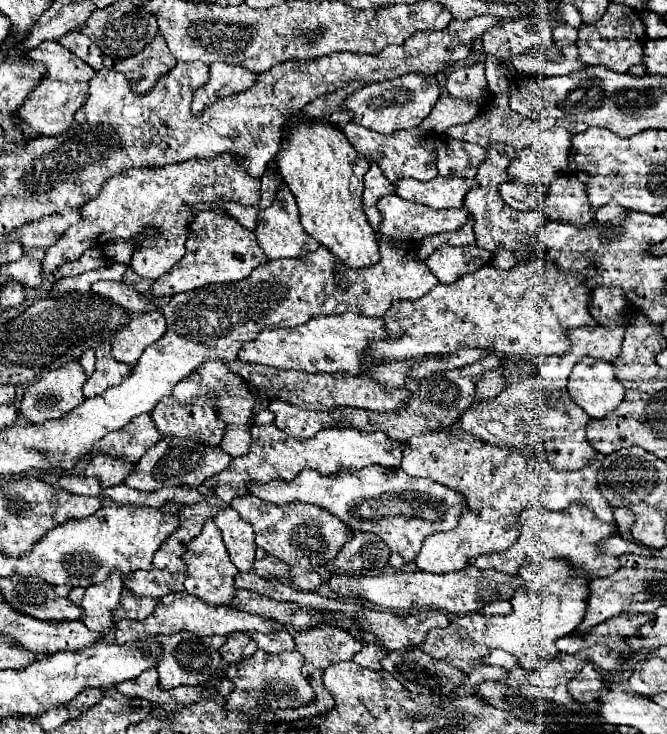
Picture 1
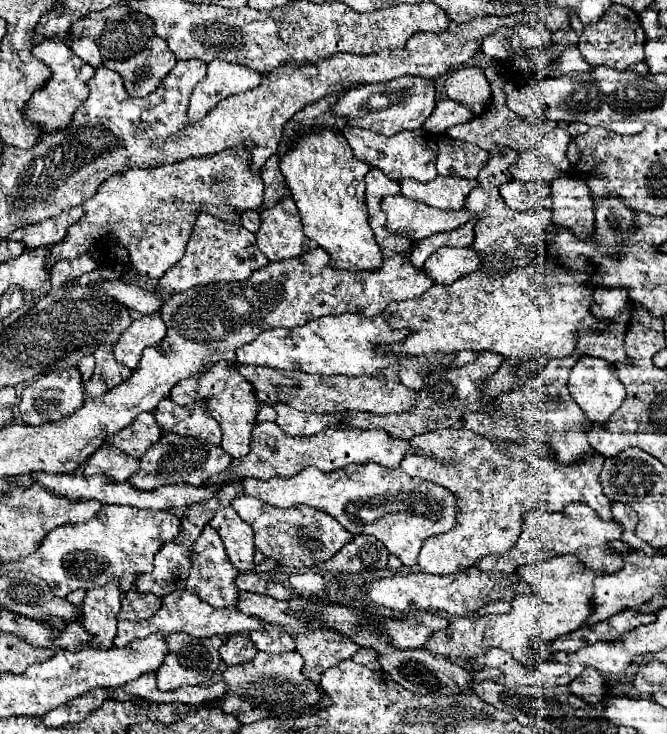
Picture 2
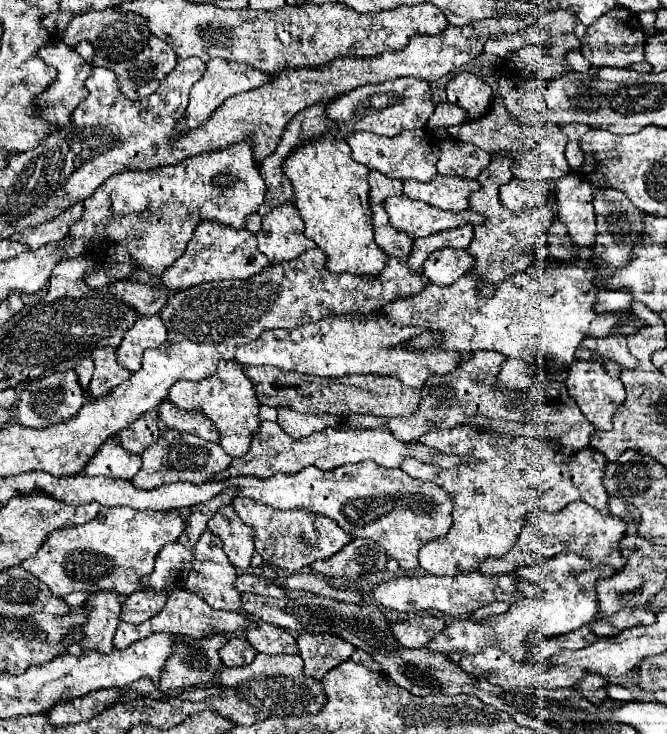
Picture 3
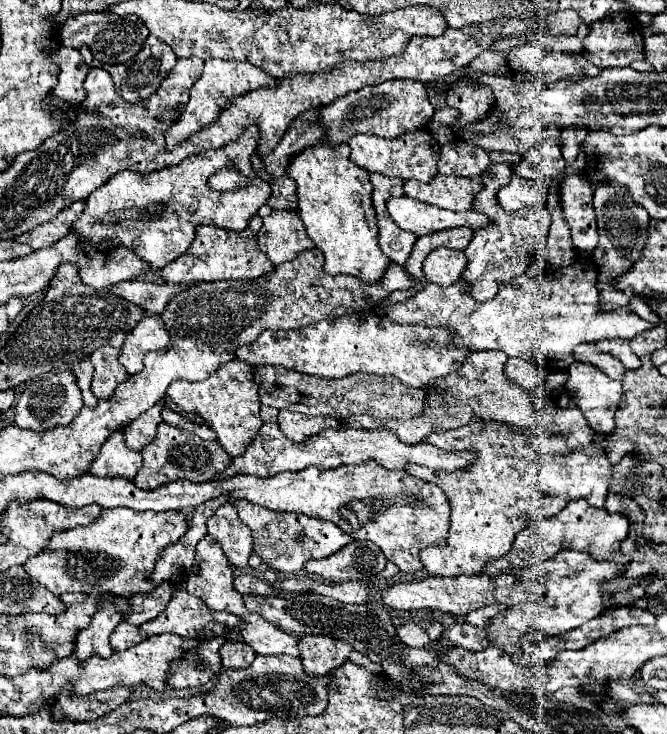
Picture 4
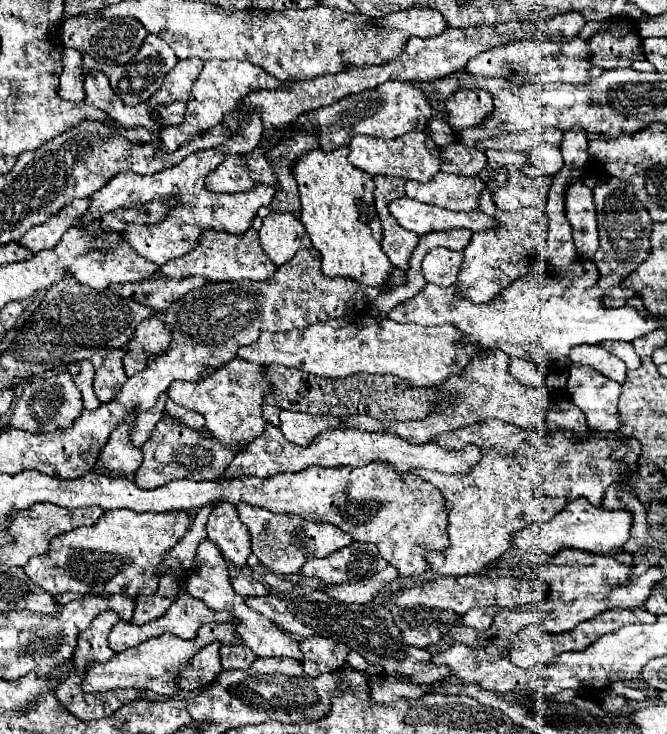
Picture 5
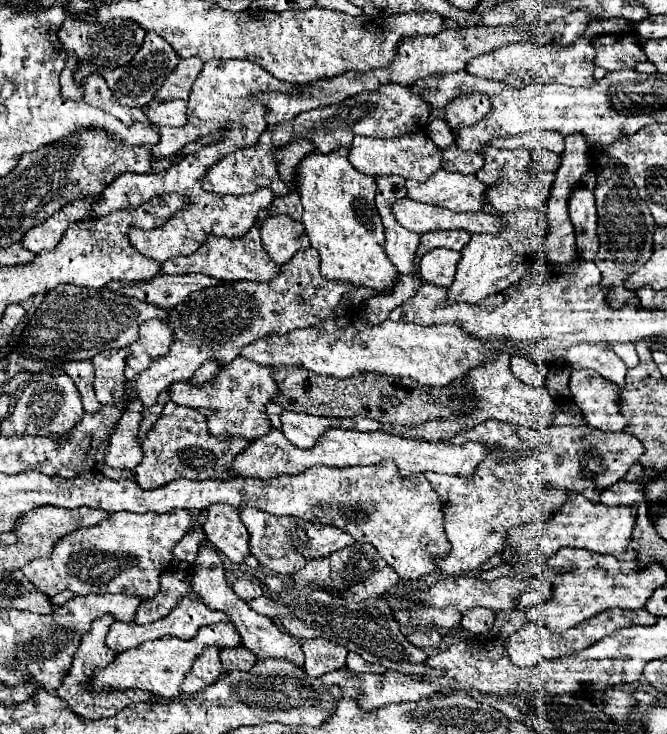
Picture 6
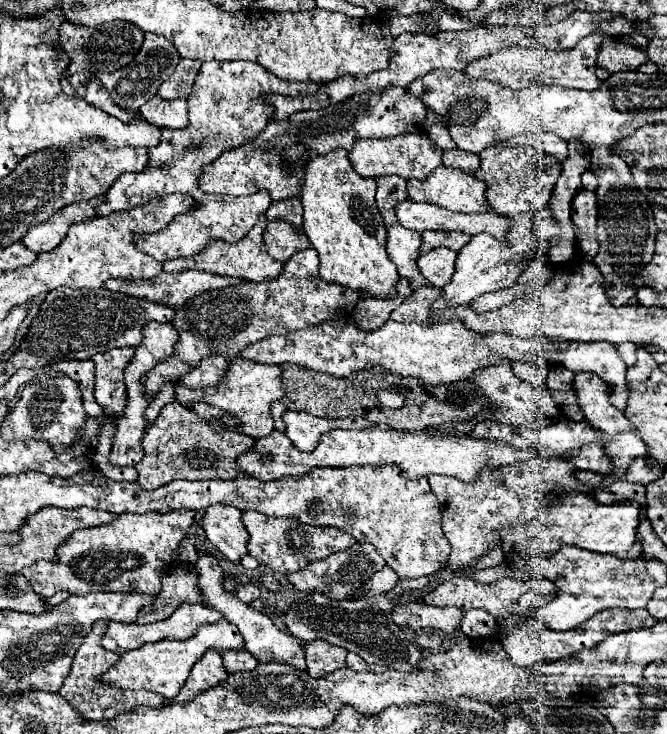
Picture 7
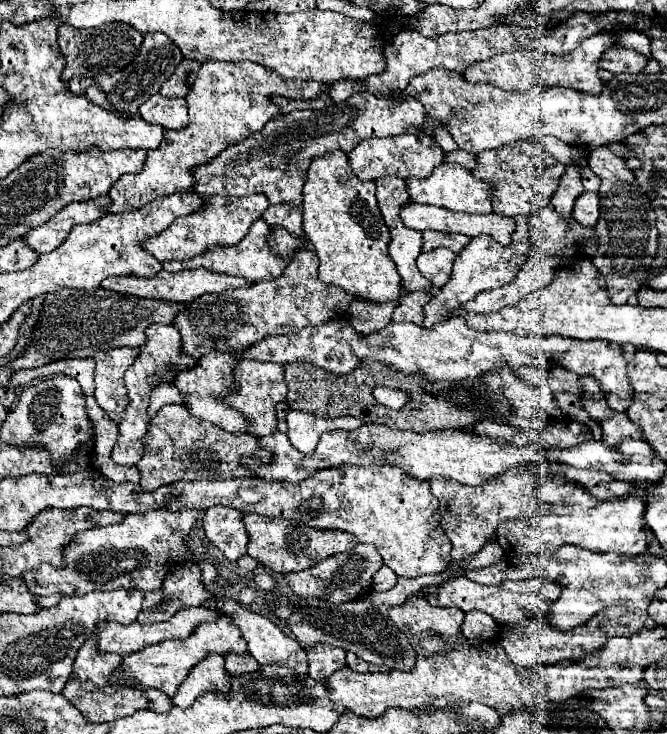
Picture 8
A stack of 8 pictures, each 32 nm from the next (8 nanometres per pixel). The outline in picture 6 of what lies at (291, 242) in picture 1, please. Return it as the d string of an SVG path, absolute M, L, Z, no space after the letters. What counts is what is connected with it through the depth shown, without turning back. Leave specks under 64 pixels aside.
M268 216L260 228L260 236L264 250L278 266L286 264L298 250L306 250L310 246L304 226L290 216Z

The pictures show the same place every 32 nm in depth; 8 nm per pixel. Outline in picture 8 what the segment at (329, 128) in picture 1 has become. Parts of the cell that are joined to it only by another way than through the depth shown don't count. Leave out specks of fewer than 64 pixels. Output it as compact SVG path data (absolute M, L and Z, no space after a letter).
M334 150L310 162L302 194L304 234L318 254L320 280L372 302L398 300L402 280L388 256L390 236L376 206L376 184L360 180L352 172L346 152Z

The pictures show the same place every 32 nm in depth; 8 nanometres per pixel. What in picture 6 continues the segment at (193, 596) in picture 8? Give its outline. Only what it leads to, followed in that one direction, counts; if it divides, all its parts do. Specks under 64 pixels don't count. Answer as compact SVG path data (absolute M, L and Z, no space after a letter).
M164 572L160 576L160 592L152 598L144 598L140 608L136 610L136 624L148 624L166 616L180 600L180 596L192 596L188 592L188 580L192 574L184 572Z

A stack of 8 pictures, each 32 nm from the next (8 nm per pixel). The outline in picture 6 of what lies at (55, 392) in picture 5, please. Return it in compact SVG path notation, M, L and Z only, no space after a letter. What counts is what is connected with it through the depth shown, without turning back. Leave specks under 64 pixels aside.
M49 372L33 374L31 380L24 386L18 402L14 404L12 414L2 422L2 434L30 434L30 436L66 436L70 428L82 418L82 398L72 378L65 373L53 375Z

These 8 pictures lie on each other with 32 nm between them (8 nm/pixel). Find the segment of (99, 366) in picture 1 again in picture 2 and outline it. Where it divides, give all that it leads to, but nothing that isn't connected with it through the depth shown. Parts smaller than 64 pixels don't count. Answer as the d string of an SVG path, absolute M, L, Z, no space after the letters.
M110 344L100 346L94 352L94 358L96 358L96 370L94 370L92 378L84 384L84 396L86 398L100 396L102 392L106 392L112 386L118 386L120 382L124 382L132 374L130 368L126 368L124 364L114 360Z

